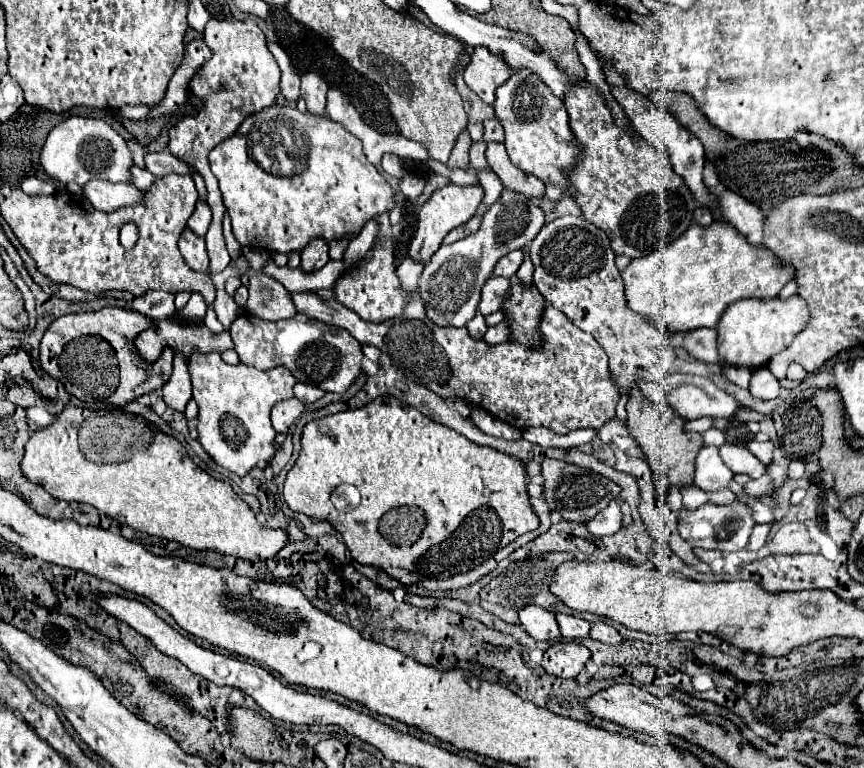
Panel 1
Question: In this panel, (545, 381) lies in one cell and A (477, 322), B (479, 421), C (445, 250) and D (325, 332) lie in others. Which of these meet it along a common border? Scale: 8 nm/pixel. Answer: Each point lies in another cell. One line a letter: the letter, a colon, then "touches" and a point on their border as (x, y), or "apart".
A: touches (471, 334)
B: touches (498, 418)
C: touches (437, 322)
D: touches (331, 325)

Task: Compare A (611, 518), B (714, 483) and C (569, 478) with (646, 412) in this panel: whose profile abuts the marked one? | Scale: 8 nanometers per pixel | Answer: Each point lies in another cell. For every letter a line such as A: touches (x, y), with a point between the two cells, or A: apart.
A: apart
B: touches (694, 463)
C: apart

